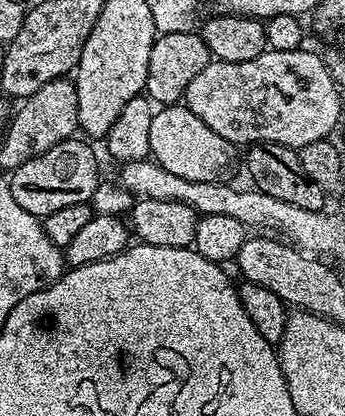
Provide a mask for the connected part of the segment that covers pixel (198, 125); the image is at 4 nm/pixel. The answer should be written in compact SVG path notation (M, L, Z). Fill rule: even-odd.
M186 104L160 106L149 125L149 147L152 160L163 169L189 181L220 182L231 175L241 161L238 144L213 132Z

